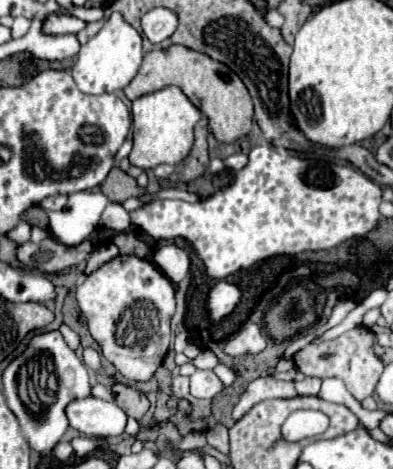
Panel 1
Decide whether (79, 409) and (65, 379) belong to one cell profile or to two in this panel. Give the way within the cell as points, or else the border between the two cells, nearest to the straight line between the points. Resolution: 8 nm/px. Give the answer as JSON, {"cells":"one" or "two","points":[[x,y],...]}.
{"cells":"two","points":[[70,430],[68,417],[65,413],[66,406],[70,402],[72,402],[72,400],[87,398],[89,395],[91,395]]}

